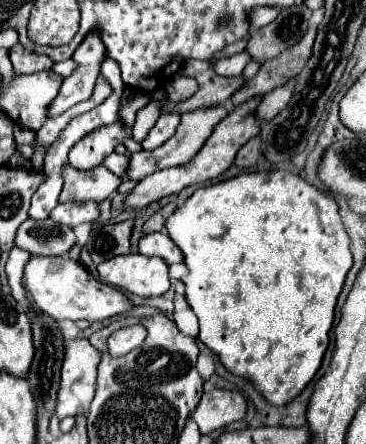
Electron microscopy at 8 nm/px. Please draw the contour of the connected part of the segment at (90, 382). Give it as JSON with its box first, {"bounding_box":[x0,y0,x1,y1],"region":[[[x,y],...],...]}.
{"bounding_box":[55,339,99,419],"region":[[[75,339],[65,343],[65,361],[61,367],[61,389],[57,397],[55,415],[59,419],[67,415],[85,413],[95,395],[99,355],[87,339]]]}

